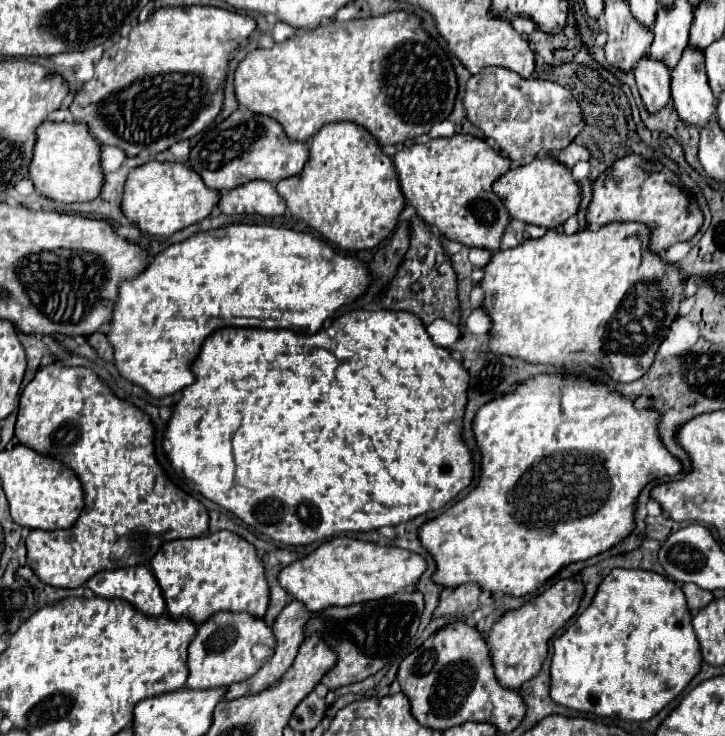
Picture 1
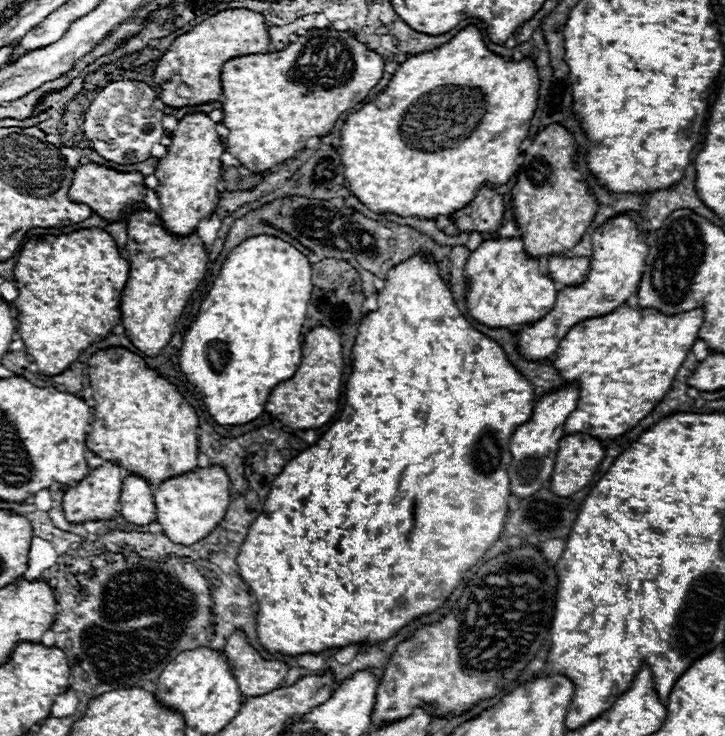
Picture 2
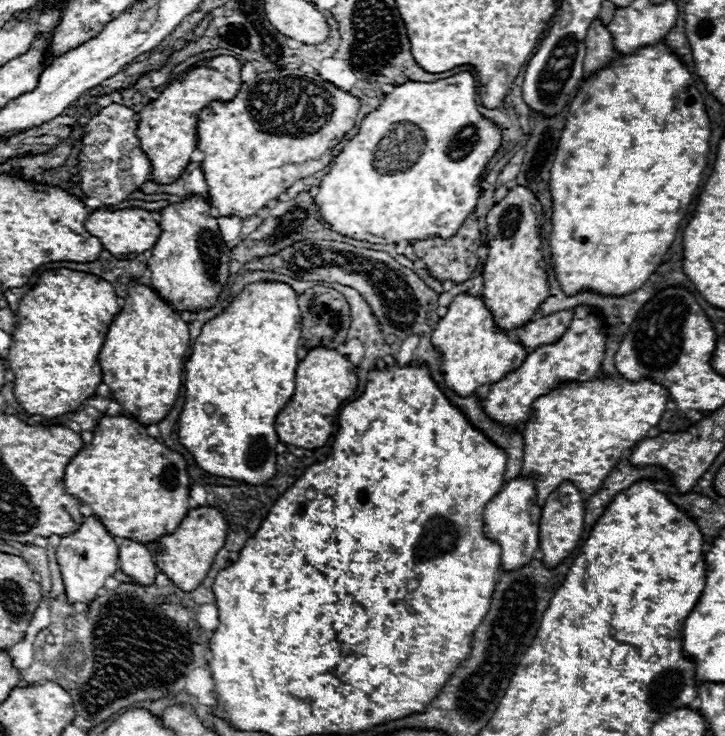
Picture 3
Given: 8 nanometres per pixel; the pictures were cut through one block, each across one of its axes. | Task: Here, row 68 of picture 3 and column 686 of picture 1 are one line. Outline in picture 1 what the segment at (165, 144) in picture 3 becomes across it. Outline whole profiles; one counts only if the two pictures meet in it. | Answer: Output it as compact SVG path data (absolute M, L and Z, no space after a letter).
M630 154L616 160L610 170L596 178L586 220L592 230L610 222L642 222L652 228L652 252L664 252L676 242L692 240L702 228L704 216L694 206L690 192L678 184L676 176L664 164Z

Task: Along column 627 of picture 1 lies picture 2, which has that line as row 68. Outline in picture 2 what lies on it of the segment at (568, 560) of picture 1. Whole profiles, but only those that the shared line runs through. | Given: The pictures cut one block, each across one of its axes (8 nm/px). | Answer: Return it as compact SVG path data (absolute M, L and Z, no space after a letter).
M474 24L440 48L410 56L398 66L376 102L364 104L342 126L338 150L352 194L374 212L398 216L436 218L464 208L476 198L480 186L502 186L516 174L520 144L528 136L528 122L538 106L538 90L540 78L534 60L512 62L490 52L482 30Z

